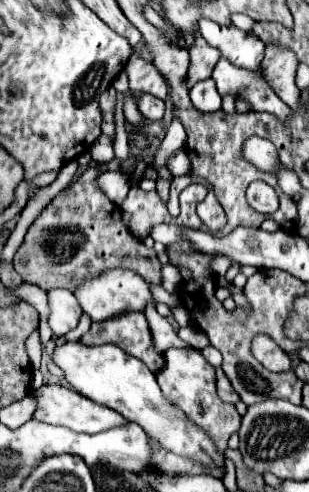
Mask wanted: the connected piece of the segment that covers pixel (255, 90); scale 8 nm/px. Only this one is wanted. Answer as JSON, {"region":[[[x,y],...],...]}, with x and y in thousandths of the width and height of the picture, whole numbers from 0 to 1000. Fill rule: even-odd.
{"region":[[[712,120],[706,132],[693,136],[686,161],[699,165],[699,177],[712,193],[757,189],[764,197],[803,201],[816,209],[822,226],[861,226],[893,234],[906,246],[939,242],[945,226],[939,217],[880,185],[880,177],[854,165],[848,148],[816,152],[816,144],[790,144],[764,132],[751,132],[738,120]]]}

